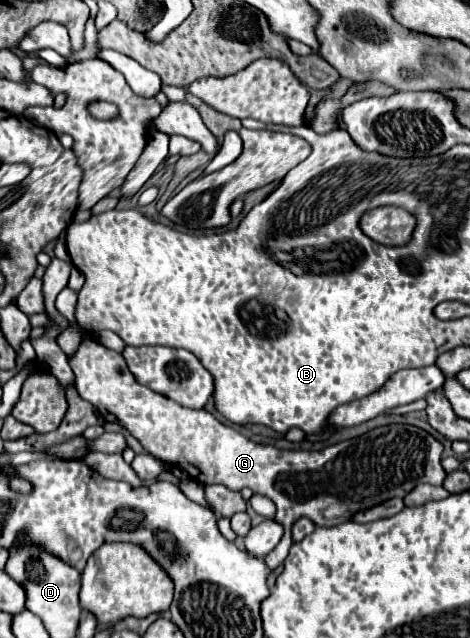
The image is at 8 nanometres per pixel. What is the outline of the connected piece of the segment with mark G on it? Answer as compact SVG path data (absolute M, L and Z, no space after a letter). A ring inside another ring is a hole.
M87 336L83 340L83 344L79 346L79 350L75 352L75 356L69 360L73 374L77 378L77 392L83 400L87 400L89 404L93 404L99 414L105 418L105 412L109 412L111 416L117 418L117 422L121 426L125 426L125 430L137 438L145 450L149 450L149 454L153 454L159 460L167 460L171 466L183 468L189 472L189 476L193 480L197 480L199 484L207 486L207 484L223 484L231 490L241 490L241 488L251 488L255 494L267 496L269 500L275 502L277 512L275 512L275 522L279 522L285 530L281 542L265 556L265 564L269 570L275 570L289 554L289 546L291 546L291 536L289 536L289 528L293 524L293 520L301 518L301 516L309 516L317 526L321 528L331 528L343 522L349 522L353 518L353 514L361 512L361 510L369 510L373 506L379 506L395 496L405 496L409 494L417 484L433 484L433 486L441 486L445 480L445 470L441 466L441 454L443 454L443 444L437 442L431 434L427 434L425 430L417 428L417 426L409 426L409 424L391 424L391 426L381 426L375 428L371 432L353 440L345 440L333 446L327 446L323 450L317 452L305 452L305 450L279 450L275 446L265 446L265 444L255 444L251 440L247 440L245 436L241 436L237 430L221 424L213 414L209 414L207 410L193 410L193 408L185 408L157 392L153 392L147 386L141 386L133 374L129 372L123 356L115 350L109 350L105 346L101 346L99 342L95 342L91 336Z

